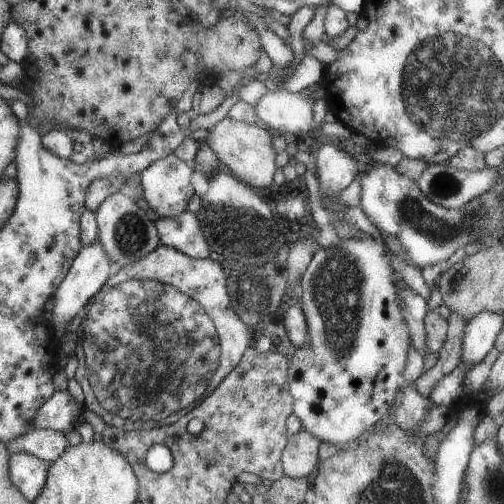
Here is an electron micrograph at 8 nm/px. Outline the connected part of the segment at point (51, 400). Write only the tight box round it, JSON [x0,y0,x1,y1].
[33,390,83,433]

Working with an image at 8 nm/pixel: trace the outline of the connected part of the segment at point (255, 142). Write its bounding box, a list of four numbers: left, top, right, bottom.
[203,118,277,191]

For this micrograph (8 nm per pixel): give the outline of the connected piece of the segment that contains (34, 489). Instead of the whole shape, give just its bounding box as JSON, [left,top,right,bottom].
[8,452,49,502]

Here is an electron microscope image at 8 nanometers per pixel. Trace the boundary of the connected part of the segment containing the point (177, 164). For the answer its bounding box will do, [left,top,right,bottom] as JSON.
[140,154,194,218]

